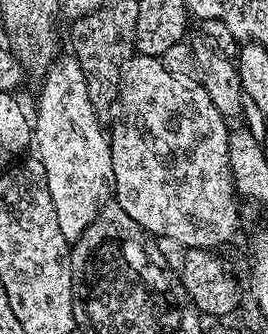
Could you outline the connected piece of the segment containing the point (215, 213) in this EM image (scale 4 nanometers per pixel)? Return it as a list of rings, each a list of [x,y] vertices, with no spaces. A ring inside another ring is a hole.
[[[136,54],[127,61],[123,73],[119,79],[119,98],[117,101],[117,113],[119,117],[115,125],[109,128],[109,143],[111,145],[111,174],[113,177],[113,200],[137,222],[156,238],[170,237],[181,242],[186,249],[203,248],[208,250],[219,250],[222,244],[227,244],[235,236],[239,228],[239,210],[235,206],[237,193],[235,182],[231,179],[231,163],[227,153],[227,138],[229,135],[228,121],[217,110],[209,94],[198,82],[188,82],[186,79],[169,74],[167,67],[163,65],[158,56],[145,56]]]

